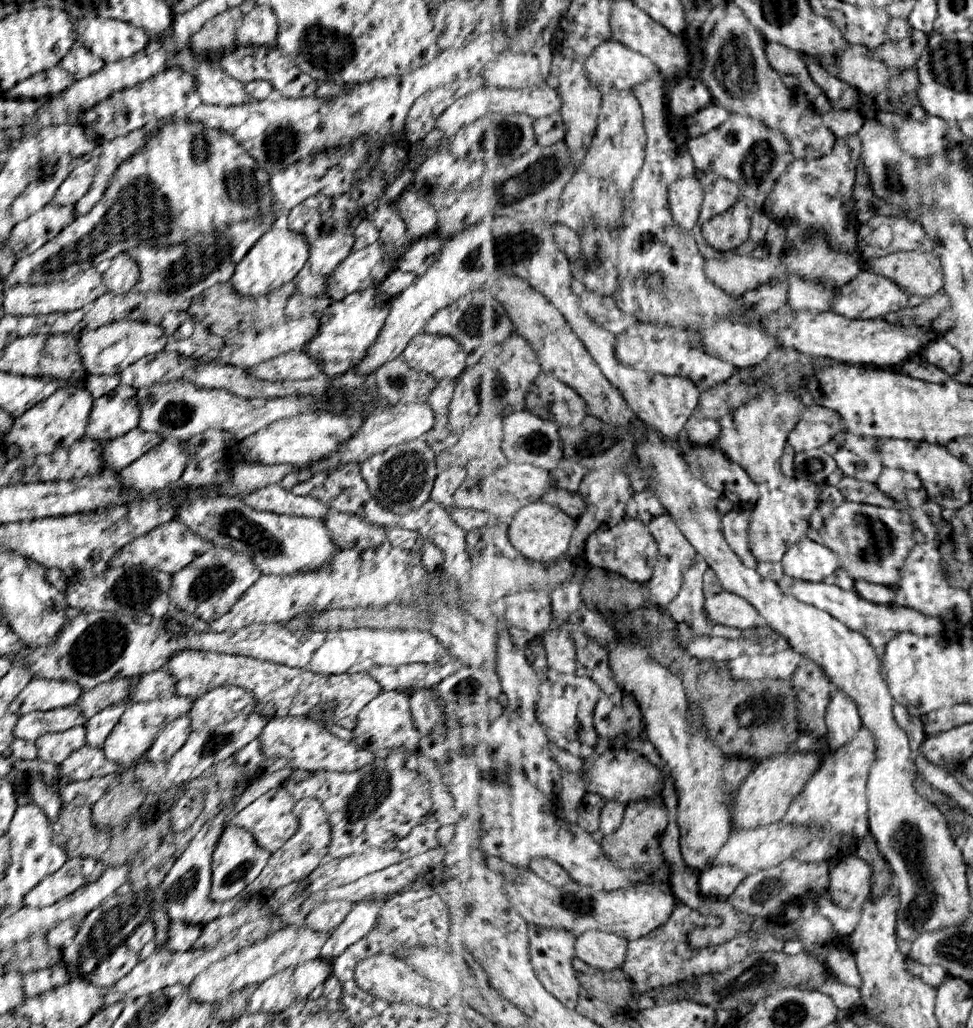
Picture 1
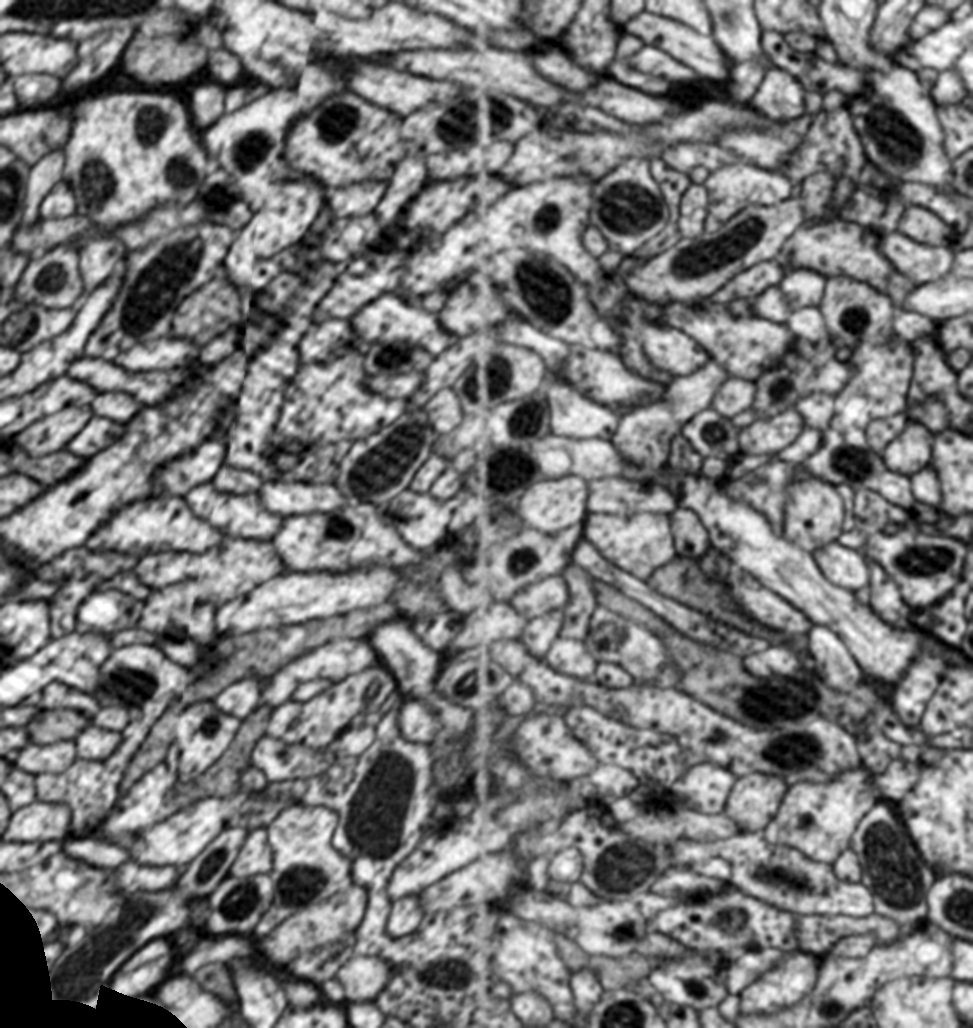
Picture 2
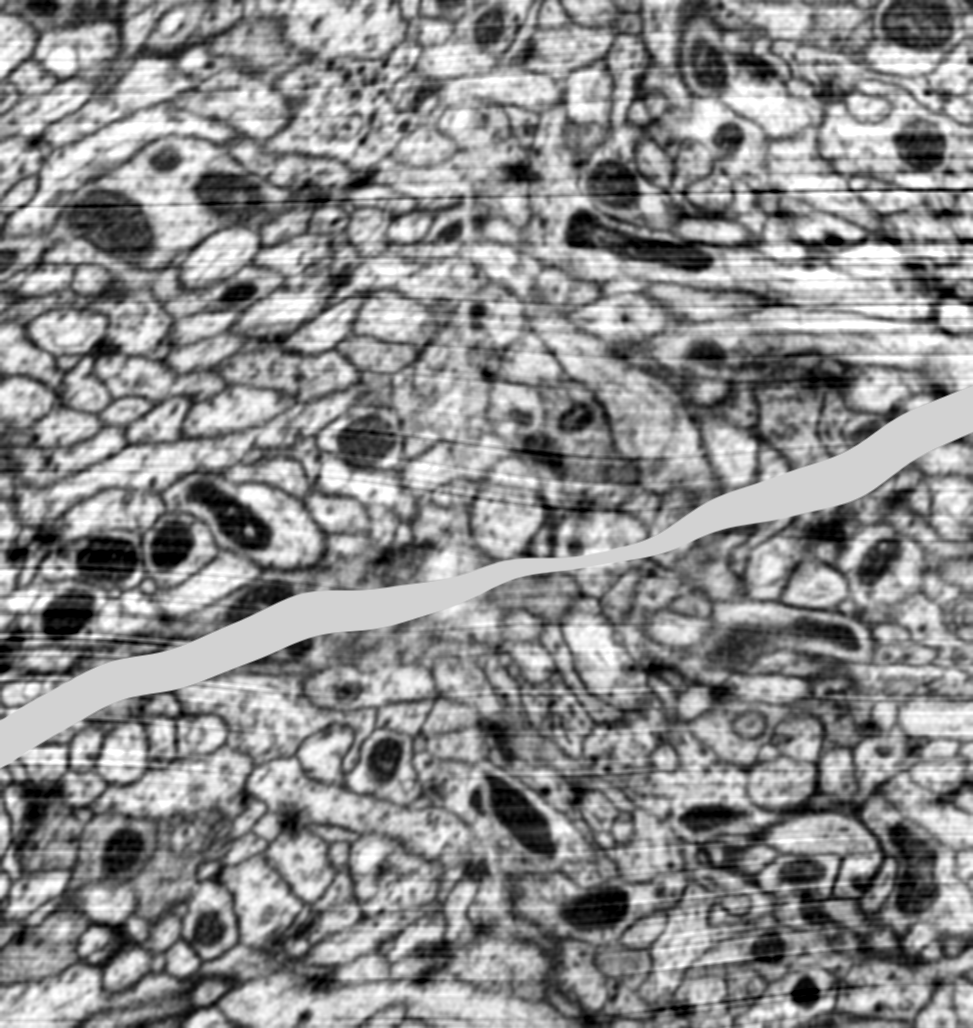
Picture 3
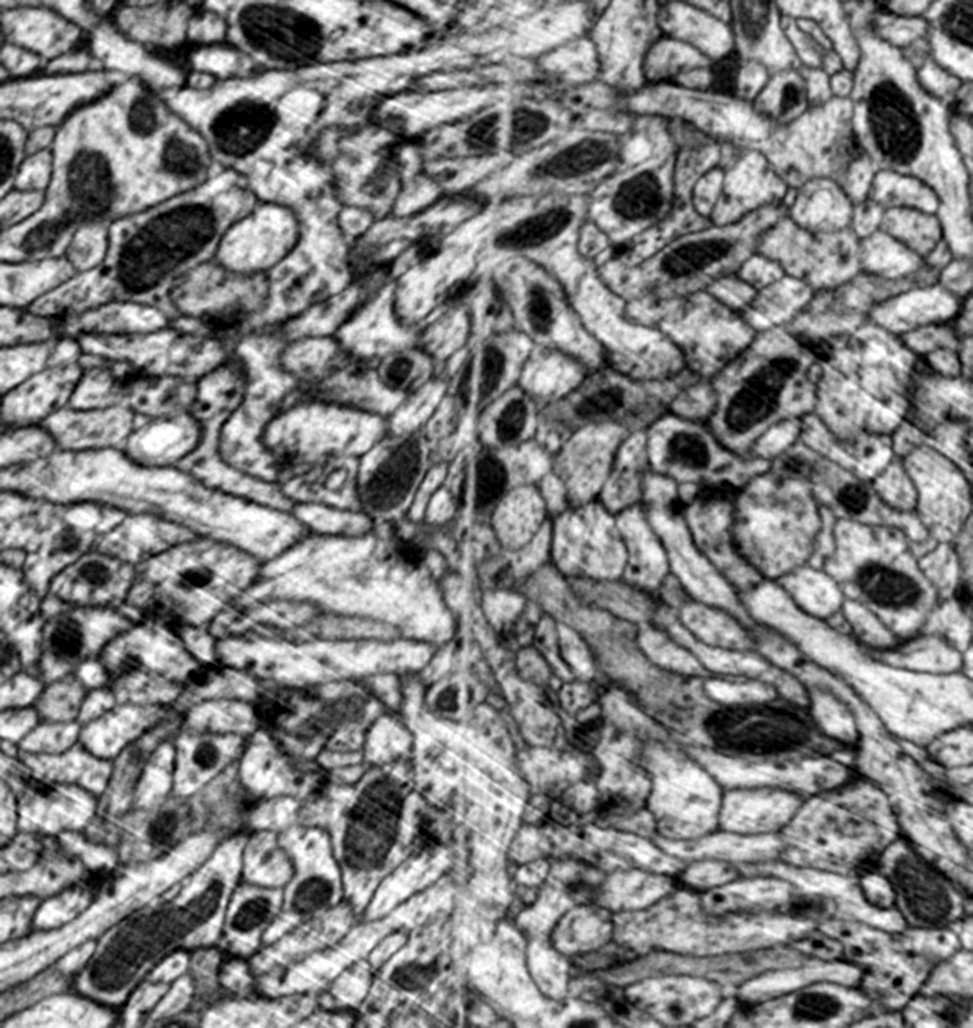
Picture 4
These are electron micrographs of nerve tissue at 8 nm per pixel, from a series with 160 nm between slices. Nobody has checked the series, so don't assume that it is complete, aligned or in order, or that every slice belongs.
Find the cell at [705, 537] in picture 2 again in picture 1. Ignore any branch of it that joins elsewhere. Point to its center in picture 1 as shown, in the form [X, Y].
[677, 554]

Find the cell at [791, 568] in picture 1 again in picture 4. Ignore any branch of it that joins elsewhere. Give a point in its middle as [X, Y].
[813, 589]

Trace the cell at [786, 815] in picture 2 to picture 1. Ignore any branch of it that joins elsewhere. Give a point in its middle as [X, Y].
[836, 794]

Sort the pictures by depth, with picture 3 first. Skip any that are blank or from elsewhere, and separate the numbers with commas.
3, 1, 4, 2

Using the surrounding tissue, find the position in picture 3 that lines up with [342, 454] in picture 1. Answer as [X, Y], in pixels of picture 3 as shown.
[304, 419]

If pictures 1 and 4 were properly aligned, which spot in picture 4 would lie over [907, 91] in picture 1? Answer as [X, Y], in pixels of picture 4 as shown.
[902, 45]

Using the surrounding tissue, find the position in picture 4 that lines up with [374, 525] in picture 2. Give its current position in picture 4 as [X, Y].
[377, 539]

